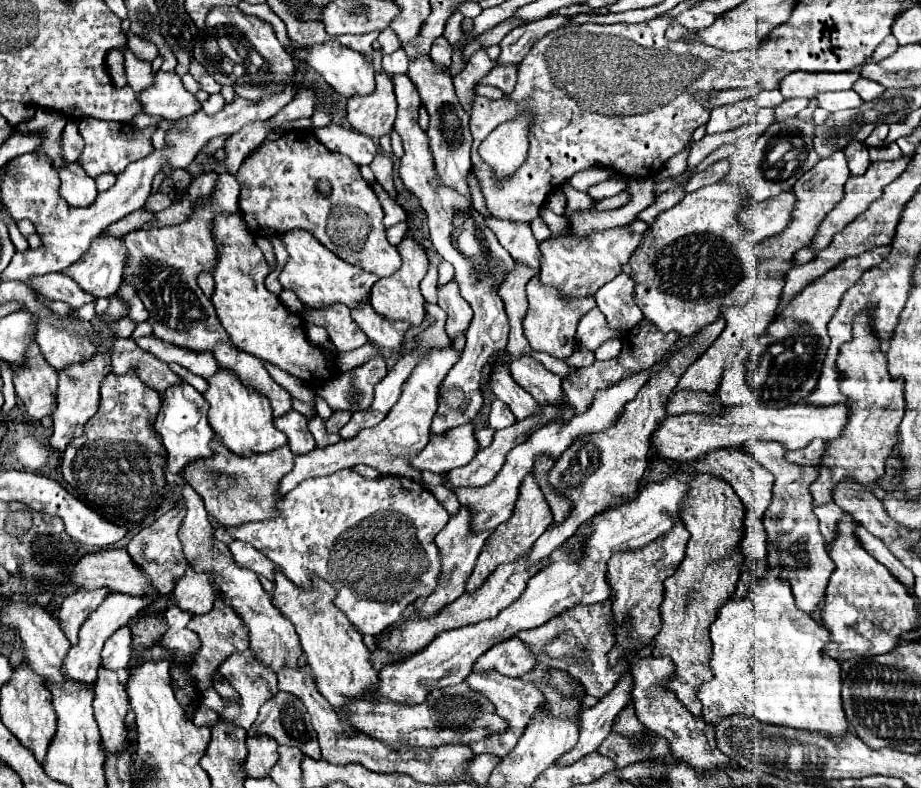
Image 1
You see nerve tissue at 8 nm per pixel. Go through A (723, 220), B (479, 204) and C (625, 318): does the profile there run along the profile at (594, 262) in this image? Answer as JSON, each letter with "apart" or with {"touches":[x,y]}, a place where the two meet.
{"A":{"touches":[630,256]},"B":"apart","C":{"touches":[606,282]}}

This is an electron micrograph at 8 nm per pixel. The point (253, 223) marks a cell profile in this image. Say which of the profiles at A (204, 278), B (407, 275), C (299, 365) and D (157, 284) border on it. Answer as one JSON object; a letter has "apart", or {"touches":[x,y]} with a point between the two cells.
{"A":"apart","B":{"touches":[398,267]},"C":{"touches":[246,223]},"D":{"touches":[239,191]}}

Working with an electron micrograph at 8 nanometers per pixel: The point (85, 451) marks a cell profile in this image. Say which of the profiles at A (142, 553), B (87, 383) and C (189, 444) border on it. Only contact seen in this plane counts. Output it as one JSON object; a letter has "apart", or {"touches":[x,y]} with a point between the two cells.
{"A":{"touches":[140,530]},"B":{"touches":[91,416]},"C":{"touches":[159,434]}}

